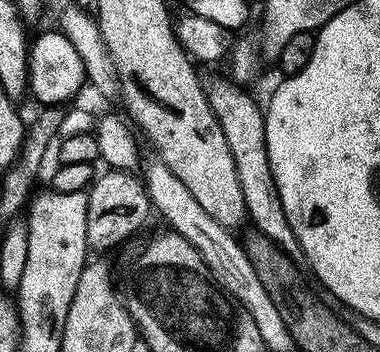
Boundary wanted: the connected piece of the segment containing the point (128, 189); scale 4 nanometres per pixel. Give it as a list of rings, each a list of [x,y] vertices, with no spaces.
[[[112,169],[94,178],[87,194],[87,241],[94,252],[109,251],[125,243],[151,214],[151,204],[144,182],[134,172]]]

